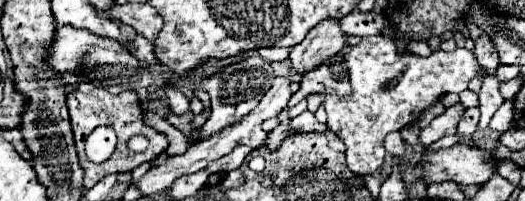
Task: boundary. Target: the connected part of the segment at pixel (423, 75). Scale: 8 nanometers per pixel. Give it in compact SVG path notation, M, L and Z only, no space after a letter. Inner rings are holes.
M385 35L363 37L359 45L351 47L345 53L345 61L349 65L351 77L351 95L321 95L323 107L327 111L327 127L341 137L347 147L347 165L355 175L369 175L383 165L385 149L383 139L391 131L399 131L409 123L415 123L423 109L431 107L441 95L459 94L468 88L473 77L481 79L479 103L481 103L481 119L478 129L485 129L505 101L499 93L499 81L493 73L487 73L479 63L473 51L465 47L457 47L447 53L443 49L433 51L429 57L413 55L413 53L397 53L395 41Z

